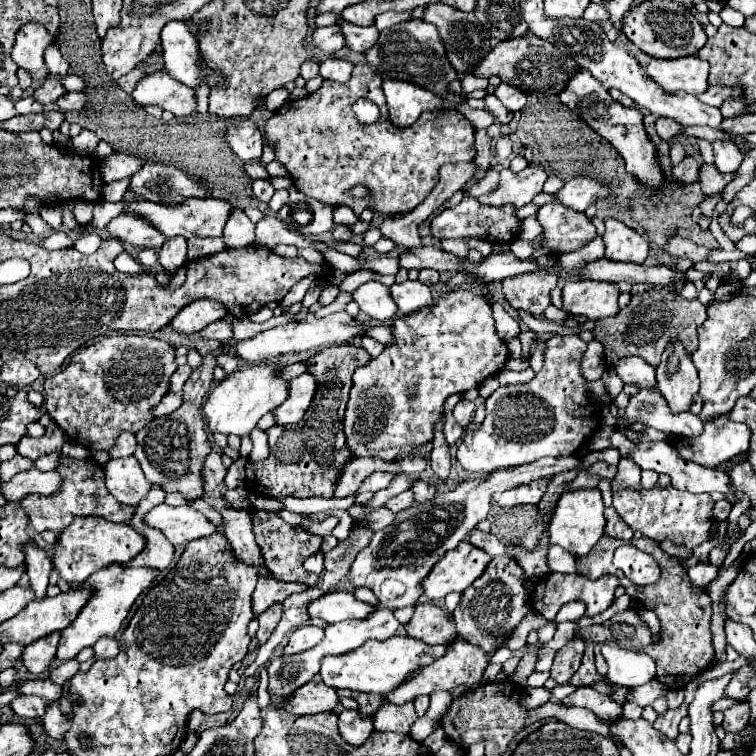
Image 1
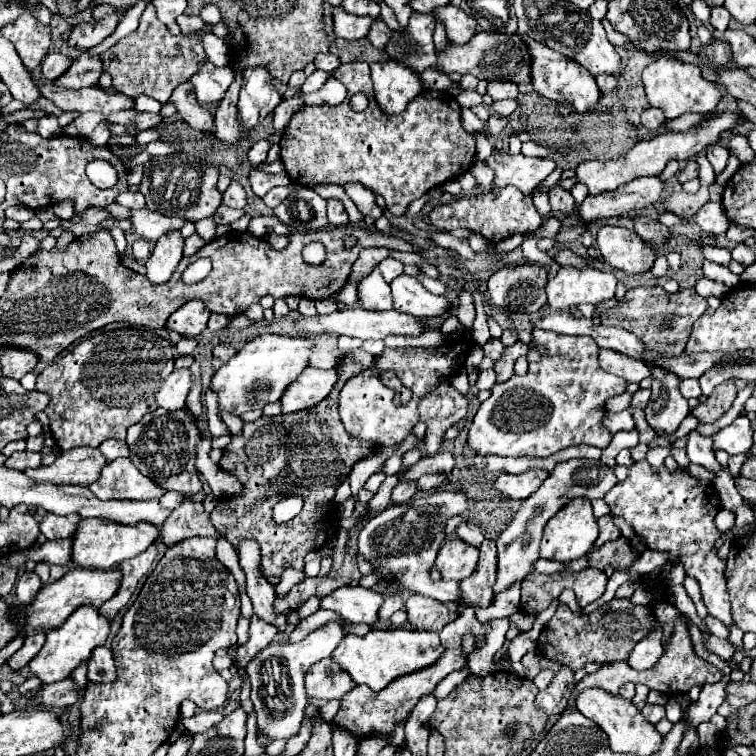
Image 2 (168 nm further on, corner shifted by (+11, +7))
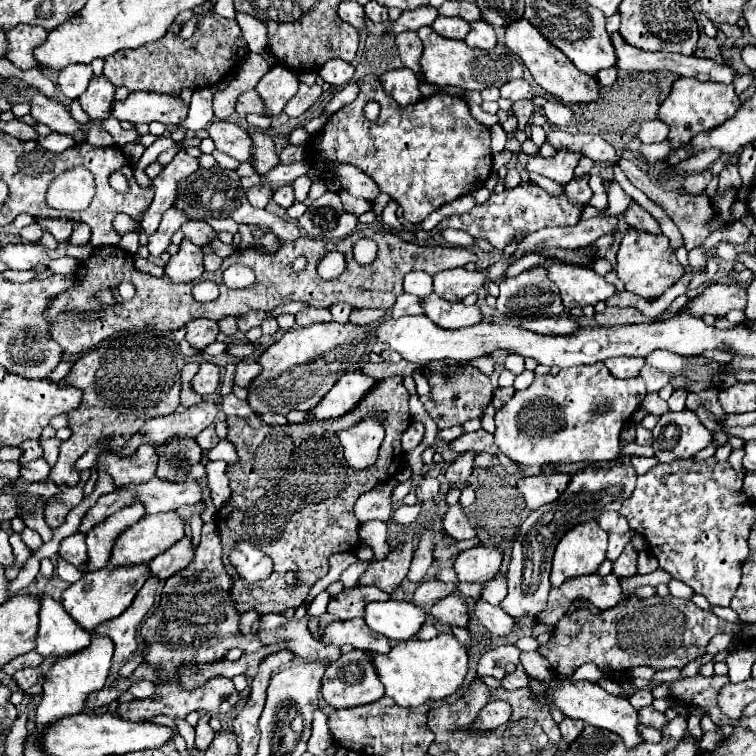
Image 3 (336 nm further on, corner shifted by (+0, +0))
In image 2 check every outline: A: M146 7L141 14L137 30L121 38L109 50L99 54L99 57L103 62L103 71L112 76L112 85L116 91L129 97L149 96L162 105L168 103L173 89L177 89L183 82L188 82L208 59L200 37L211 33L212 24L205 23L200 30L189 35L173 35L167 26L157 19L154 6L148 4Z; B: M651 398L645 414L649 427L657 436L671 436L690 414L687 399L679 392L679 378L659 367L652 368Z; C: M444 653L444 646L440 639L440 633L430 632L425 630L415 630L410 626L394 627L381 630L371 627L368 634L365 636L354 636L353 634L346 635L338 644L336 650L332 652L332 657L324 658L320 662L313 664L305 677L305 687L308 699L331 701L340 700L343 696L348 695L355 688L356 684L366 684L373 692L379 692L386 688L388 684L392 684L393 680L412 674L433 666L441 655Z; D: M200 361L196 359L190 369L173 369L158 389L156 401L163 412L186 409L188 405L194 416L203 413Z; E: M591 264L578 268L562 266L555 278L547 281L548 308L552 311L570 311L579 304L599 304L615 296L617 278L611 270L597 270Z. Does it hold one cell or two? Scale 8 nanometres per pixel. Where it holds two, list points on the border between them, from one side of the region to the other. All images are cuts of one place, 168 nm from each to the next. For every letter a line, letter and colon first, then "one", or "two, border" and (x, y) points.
A: one
B: one
C: two, border (332, 657), (345, 670), (356, 683)
D: two, border (190, 369), (193, 383), (186, 396), (186, 403)
E: one

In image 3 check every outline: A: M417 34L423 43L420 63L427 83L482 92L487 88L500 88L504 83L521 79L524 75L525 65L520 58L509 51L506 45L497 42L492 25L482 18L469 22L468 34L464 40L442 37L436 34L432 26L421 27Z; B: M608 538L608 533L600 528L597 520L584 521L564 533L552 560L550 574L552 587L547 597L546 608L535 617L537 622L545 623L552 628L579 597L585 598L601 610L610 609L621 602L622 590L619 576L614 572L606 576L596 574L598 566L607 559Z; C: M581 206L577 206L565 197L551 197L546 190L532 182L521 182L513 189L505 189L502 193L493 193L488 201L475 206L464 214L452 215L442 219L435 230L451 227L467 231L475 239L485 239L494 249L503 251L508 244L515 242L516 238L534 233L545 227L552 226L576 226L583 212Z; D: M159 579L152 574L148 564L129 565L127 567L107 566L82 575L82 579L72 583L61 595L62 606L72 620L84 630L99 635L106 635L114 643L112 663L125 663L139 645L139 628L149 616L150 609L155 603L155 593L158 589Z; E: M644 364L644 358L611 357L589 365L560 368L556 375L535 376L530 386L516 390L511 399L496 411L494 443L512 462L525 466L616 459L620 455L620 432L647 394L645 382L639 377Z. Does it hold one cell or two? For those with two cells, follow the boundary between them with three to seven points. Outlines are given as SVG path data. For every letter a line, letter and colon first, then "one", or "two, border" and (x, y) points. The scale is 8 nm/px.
A: two, border (464, 40), (471, 47), (484, 49), (494, 46), (497, 42)
B: two, border (595, 574), (571, 576), (557, 586), (552, 587)
C: one
D: two, border (150, 571), (129, 605), (114, 618), (100, 623), (93, 631)
E: two, border (603, 361), (605, 367), (618, 378), (638, 377)

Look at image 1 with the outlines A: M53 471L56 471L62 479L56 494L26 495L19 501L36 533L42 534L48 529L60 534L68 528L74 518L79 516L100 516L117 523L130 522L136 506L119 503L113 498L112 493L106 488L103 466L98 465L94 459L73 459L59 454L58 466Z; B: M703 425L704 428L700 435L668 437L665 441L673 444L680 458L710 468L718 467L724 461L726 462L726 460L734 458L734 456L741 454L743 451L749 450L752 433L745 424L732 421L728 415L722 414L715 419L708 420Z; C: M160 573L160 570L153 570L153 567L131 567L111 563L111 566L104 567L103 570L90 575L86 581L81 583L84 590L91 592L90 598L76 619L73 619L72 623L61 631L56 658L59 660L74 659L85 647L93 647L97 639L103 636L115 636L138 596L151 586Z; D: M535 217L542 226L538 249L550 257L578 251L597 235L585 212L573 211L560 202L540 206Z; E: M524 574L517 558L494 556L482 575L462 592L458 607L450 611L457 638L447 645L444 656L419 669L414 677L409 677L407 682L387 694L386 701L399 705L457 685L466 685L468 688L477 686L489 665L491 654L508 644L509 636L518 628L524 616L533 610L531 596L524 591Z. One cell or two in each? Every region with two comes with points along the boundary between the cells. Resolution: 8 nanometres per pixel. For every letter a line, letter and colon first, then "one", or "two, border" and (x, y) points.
A: one
B: one
C: one
D: one
E: two, border (457, 636), (475, 646), (479, 646), (490, 655)

